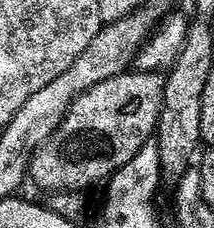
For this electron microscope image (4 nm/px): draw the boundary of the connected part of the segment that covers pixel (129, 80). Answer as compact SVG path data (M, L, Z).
M156 70L126 72L80 94L56 132L33 151L27 167L31 182L33 178L39 189L48 192L85 192L96 182L104 183L154 137L161 118L165 77Z

